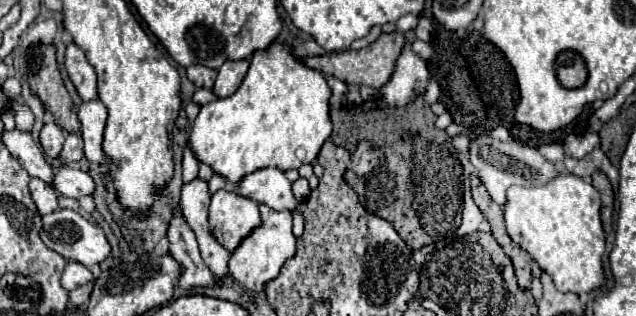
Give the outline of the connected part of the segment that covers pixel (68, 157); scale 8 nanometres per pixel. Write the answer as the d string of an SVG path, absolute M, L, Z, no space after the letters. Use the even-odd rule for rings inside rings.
M68 134L68 136L66 136L66 142L64 142L64 148L62 148L62 152L60 152L58 158L60 158L64 164L74 164L74 162L78 162L82 156L84 156L84 154L82 154L82 138L80 138L80 134Z

